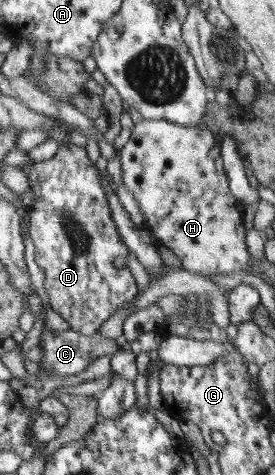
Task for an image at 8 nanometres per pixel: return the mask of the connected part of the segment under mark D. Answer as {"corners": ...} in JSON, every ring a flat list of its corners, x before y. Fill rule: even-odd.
{"corners":[[76,144,65,145,59,147,57,153,49,160,34,161,29,165,26,176,29,179,29,187,35,194,35,203,27,209,27,214,30,216,30,237,33,240,35,246,34,254,35,261,39,265,39,268,43,270,45,274,44,286,45,292,47,292,47,298,49,298,49,306,53,306,51,310,57,312,71,331,77,332,79,335,91,335,98,333,99,328,102,326,102,322,105,322,113,313,117,312,119,308,126,306,139,291,137,288,137,281,133,276,129,266,127,266,127,257,130,255,130,248,126,245,125,240,122,238,119,231,118,224,114,220,114,212,111,212,109,208,109,202,106,198,106,192,103,191,102,183,100,182,101,172,97,172,97,166,87,158,85,154,85,148]]}

